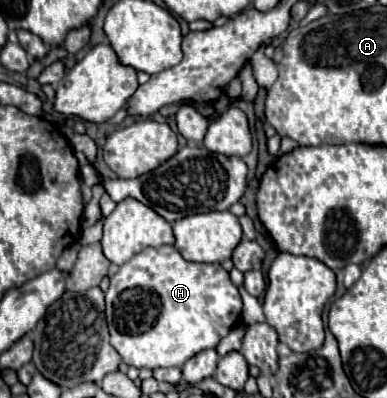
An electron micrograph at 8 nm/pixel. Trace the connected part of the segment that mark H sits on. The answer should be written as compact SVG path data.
M173 245L159 249L147 247L133 259L121 265L111 277L111 285L105 293L107 301L107 325L111 333L111 345L133 367L181 367L187 359L203 349L215 349L217 343L241 321L241 295L231 283L229 273L219 263L191 263L181 257Z

